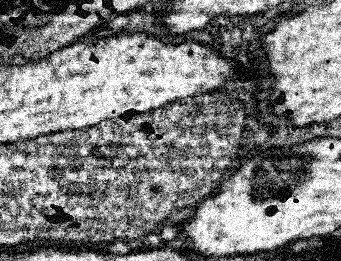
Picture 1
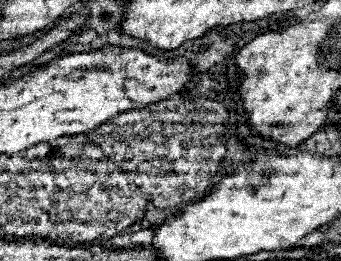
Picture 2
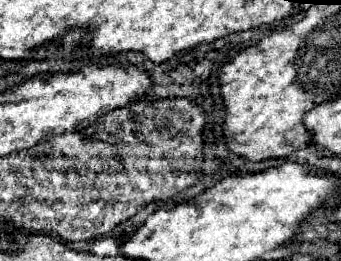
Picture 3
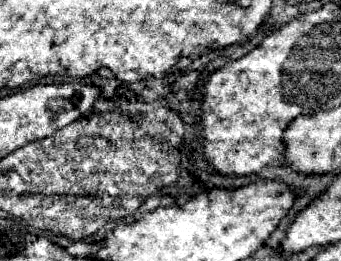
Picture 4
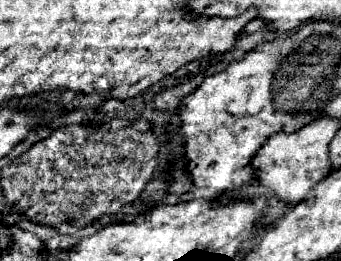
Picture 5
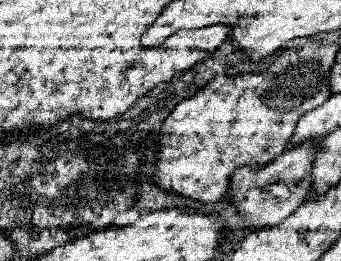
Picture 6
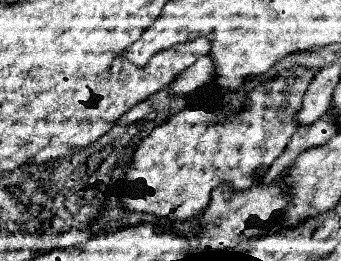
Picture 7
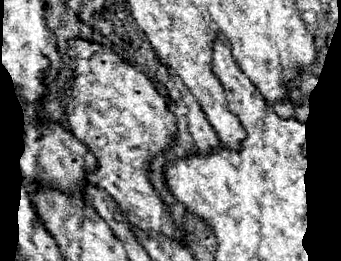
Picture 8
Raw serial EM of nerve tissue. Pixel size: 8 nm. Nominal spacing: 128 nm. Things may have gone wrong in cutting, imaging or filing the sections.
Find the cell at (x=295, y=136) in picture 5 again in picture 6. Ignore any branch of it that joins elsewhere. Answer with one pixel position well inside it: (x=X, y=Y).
(x=266, y=197)

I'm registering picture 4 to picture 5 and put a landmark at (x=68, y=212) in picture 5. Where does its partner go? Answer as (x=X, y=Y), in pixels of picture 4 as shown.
(x=68, y=212)

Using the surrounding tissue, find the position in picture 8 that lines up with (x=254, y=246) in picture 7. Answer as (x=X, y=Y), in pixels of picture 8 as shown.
(x=52, y=210)

